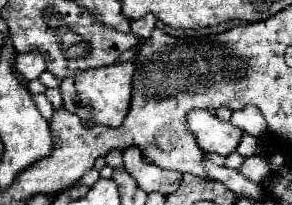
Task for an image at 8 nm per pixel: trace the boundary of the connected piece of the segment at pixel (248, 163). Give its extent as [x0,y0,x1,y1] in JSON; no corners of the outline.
[241,155,271,183]

